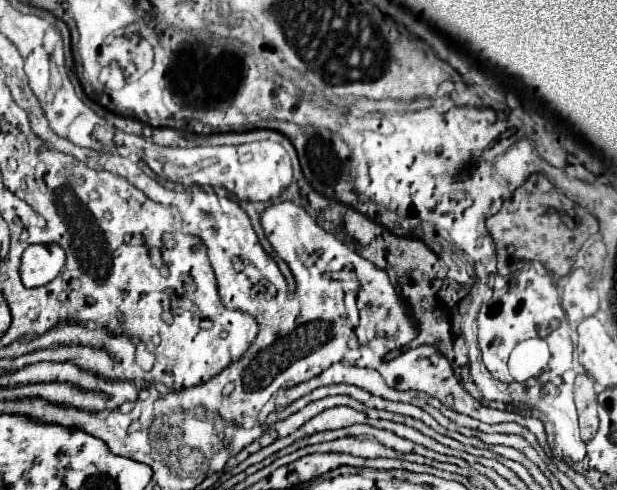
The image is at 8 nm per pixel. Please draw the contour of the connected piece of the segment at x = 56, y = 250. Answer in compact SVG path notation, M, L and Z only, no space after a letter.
M31 244L21 258L21 280L25 288L45 286L65 266L65 252L57 244Z

